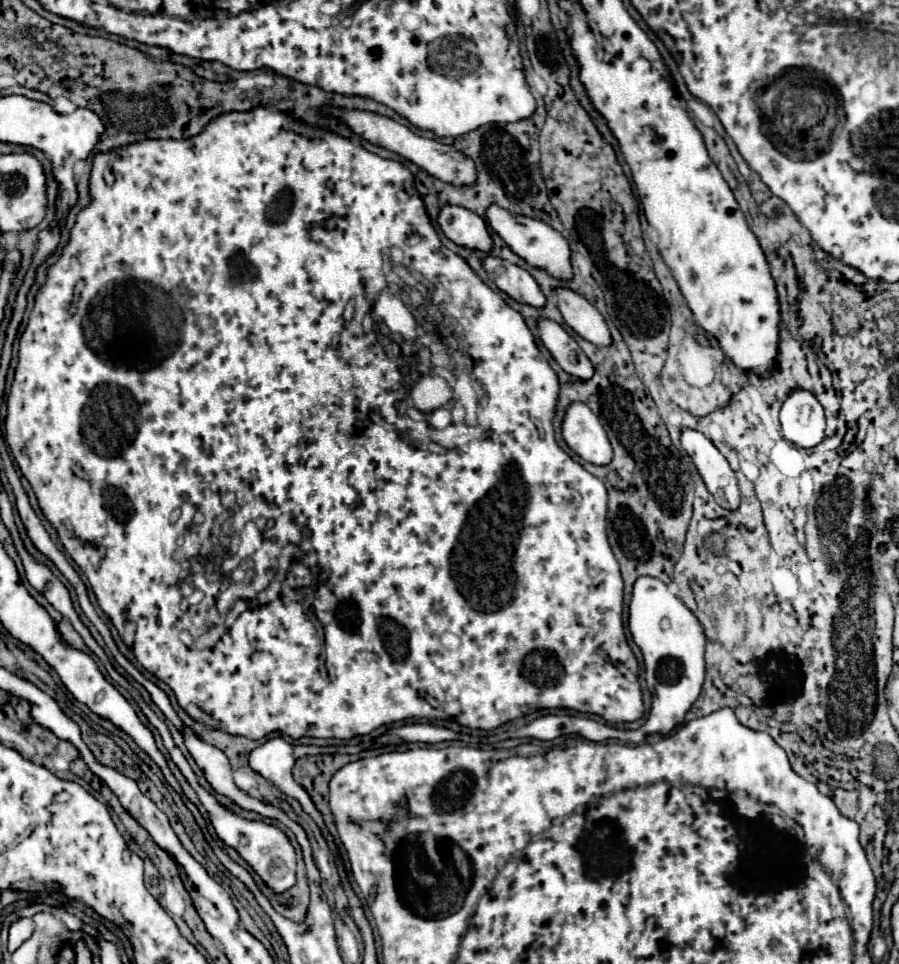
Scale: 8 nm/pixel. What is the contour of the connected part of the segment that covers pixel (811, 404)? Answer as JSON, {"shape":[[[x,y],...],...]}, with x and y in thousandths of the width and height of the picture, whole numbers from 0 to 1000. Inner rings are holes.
{"shape":[[[882,406],[869,422],[869,451],[887,464],[902,466],[915,457],[918,430],[907,410]]]}

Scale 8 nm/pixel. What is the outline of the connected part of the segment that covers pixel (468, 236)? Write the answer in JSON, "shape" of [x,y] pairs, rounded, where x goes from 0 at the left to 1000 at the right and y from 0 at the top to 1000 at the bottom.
{"shape":[[[495,213],[488,221],[488,235],[506,254],[544,262],[548,248],[542,240],[542,231],[522,217]]]}

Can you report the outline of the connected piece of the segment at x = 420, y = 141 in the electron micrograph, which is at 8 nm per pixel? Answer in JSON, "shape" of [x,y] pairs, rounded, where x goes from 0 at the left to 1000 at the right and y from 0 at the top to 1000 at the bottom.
{"shape":[[[364,111],[359,113],[362,117],[368,117],[368,119],[375,119],[377,123],[382,123],[397,140],[406,142],[408,146],[417,148],[417,150],[424,150],[442,161],[446,161],[448,165],[462,169],[464,173],[473,175],[477,182],[495,188],[495,190],[502,190],[506,194],[515,194],[515,192],[528,192],[528,186],[531,186],[531,177],[528,177],[528,169],[526,165],[517,163],[513,157],[508,157],[504,150],[493,150],[493,148],[486,148],[486,146],[479,146],[479,144],[473,144],[473,142],[466,142],[462,140],[455,132],[433,123],[433,121],[426,121],[426,119],[419,119],[419,117],[410,117],[410,115],[386,115],[386,113],[370,113],[370,111]]]}

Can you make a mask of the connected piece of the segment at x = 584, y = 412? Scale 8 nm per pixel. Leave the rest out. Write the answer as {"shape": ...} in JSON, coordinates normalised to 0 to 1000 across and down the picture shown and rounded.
{"shape":[[[637,418],[626,435],[628,460],[651,478],[675,482],[682,476],[682,466],[664,430],[651,418]]]}

